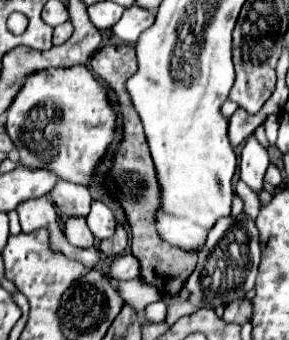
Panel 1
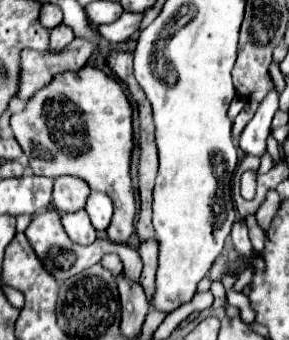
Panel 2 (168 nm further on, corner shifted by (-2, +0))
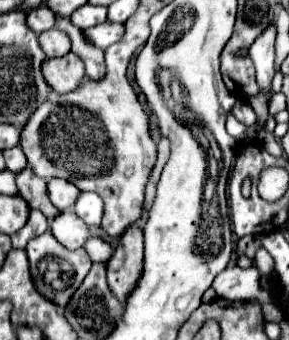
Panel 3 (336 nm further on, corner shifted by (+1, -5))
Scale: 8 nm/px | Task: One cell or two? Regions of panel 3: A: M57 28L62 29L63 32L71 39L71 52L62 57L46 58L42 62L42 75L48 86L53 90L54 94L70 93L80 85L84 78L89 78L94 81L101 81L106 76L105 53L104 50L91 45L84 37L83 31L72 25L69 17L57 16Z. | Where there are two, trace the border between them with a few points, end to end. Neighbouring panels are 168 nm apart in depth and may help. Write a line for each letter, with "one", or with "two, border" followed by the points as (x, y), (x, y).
A: two, border (71, 52), (74, 52), (83, 62), (87, 77)

